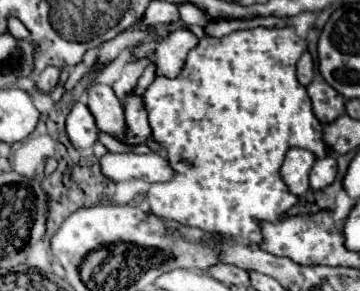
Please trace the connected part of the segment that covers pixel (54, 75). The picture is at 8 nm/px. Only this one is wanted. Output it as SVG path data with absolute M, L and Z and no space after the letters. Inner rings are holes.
M48 66L44 72L40 72L38 76L34 76L34 80L36 80L36 90L38 90L40 94L52 92L54 86L56 86L56 82L58 82L58 76L60 76L58 68Z

